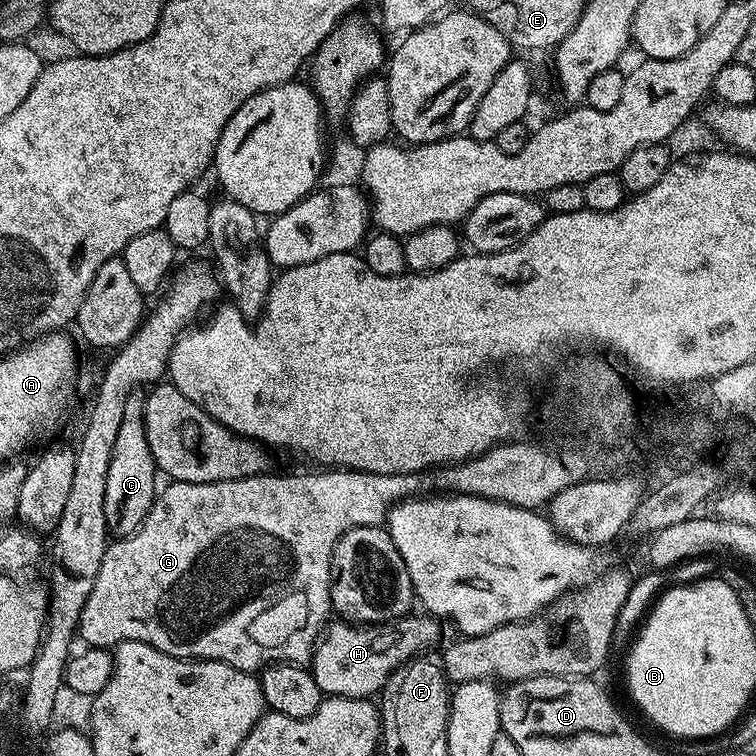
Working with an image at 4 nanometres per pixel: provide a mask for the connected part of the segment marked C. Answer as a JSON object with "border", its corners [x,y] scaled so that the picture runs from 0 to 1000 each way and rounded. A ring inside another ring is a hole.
{"border":[[[188,511],[172,516],[161,542],[161,563],[156,563],[156,579],[151,579],[151,601],[146,601],[146,622],[140,622],[140,656],[138,680],[144,700],[155,710],[171,709],[193,685],[209,655],[209,620],[198,601],[198,585],[193,585],[190,537],[194,515]]]}

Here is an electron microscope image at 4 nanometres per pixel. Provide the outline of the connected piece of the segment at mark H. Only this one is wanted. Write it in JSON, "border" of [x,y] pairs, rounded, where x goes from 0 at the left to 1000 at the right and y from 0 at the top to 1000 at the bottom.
{"border":[[[541,812],[534,819],[519,820],[515,825],[468,825],[452,819],[435,824],[419,851],[418,861],[413,865],[410,880],[410,888],[421,902],[425,917],[430,922],[456,921],[475,926],[496,922],[522,884],[532,881],[548,868],[565,864],[581,849],[583,821],[565,812],[550,813]]]}

